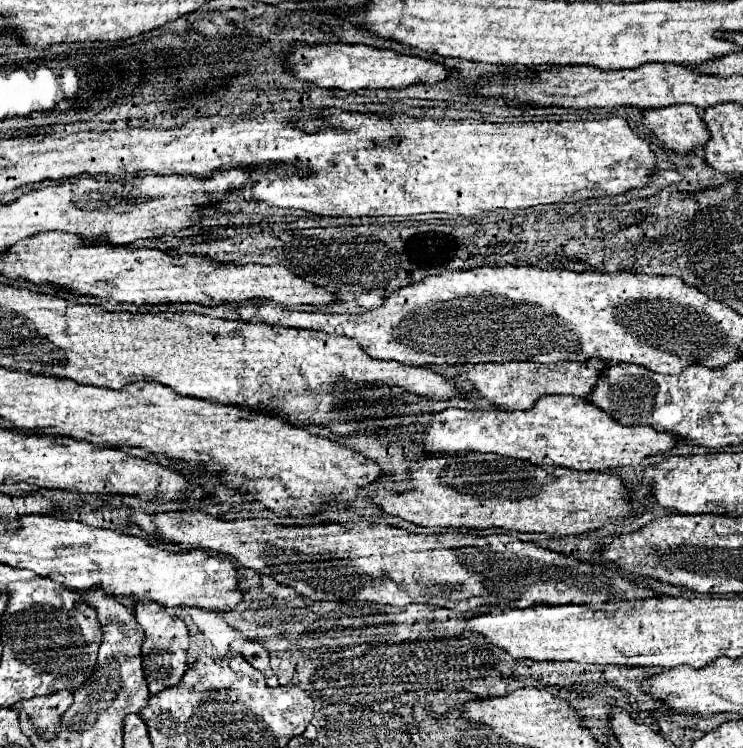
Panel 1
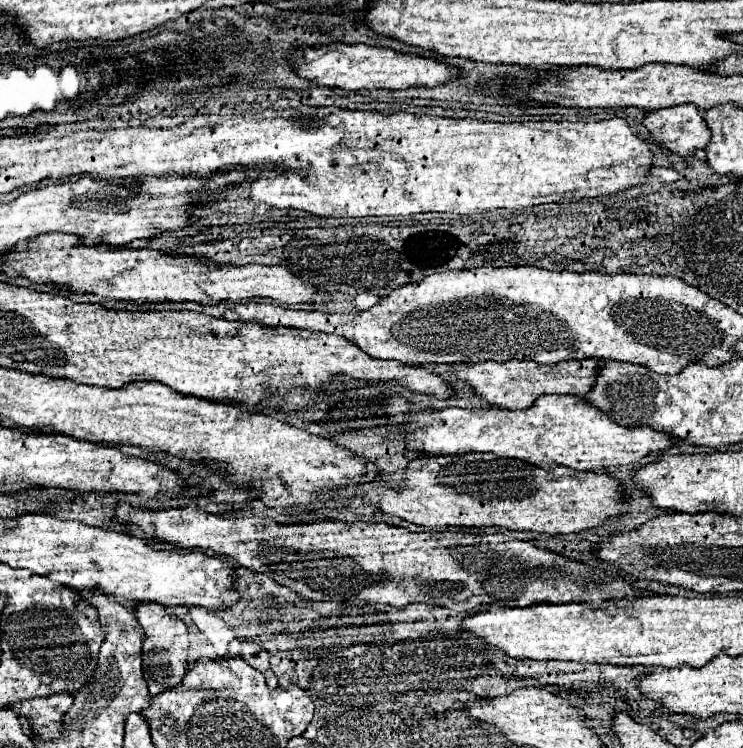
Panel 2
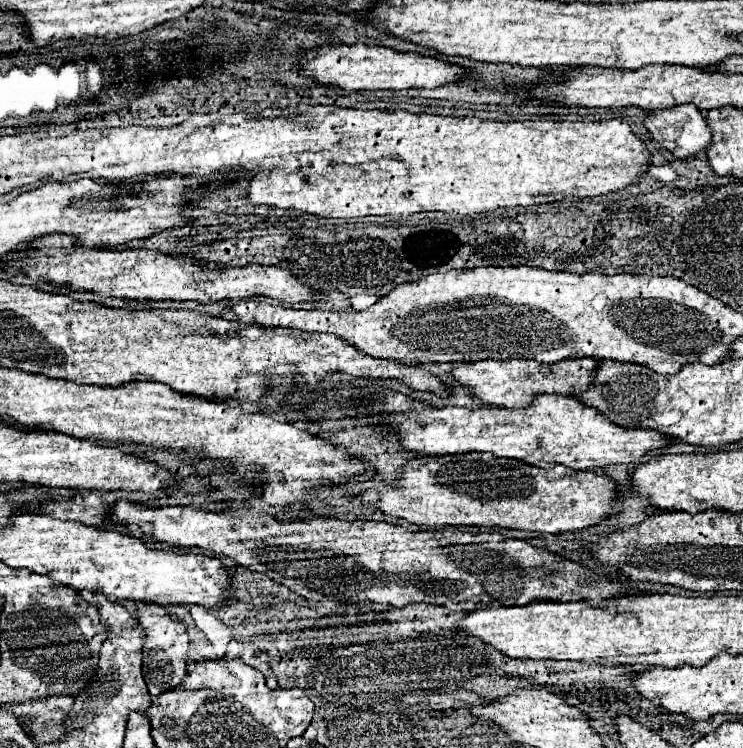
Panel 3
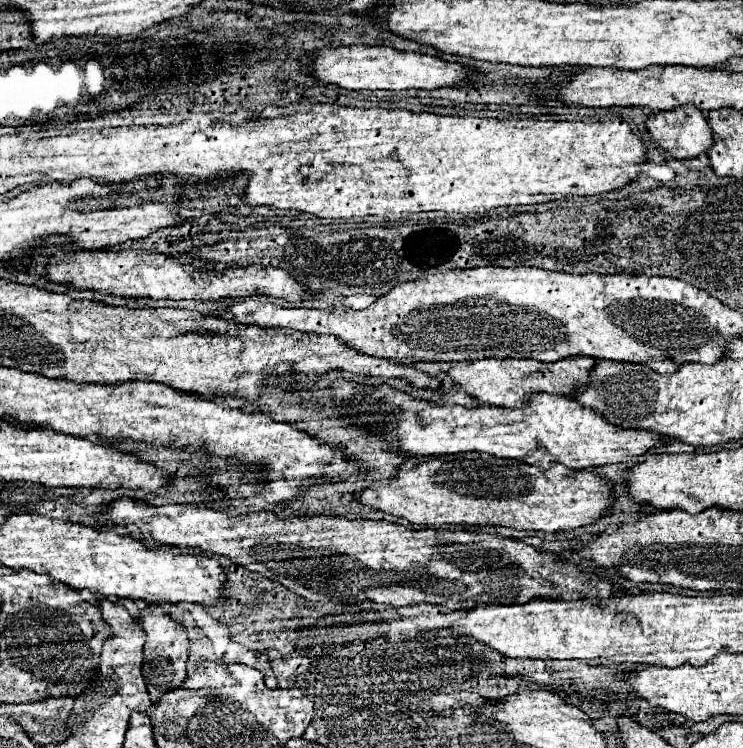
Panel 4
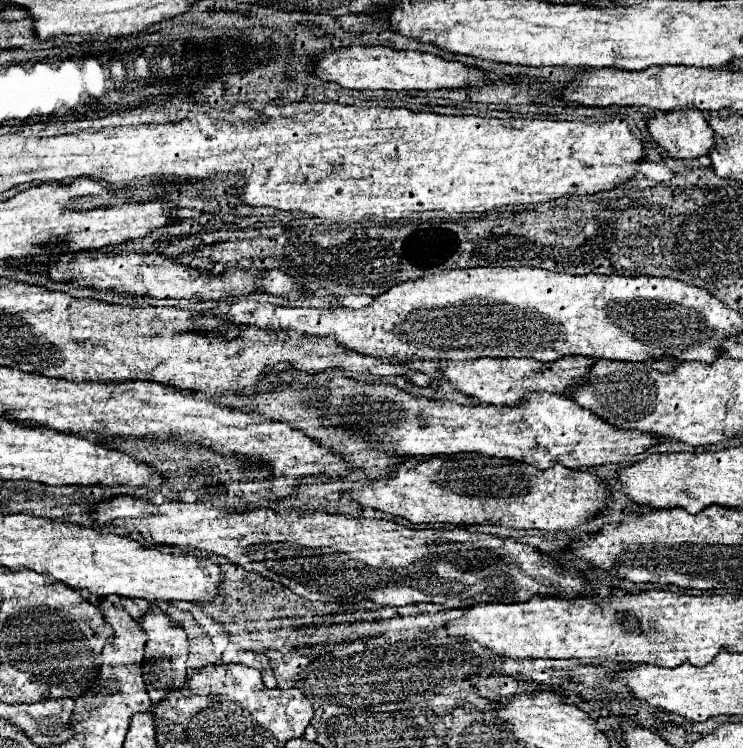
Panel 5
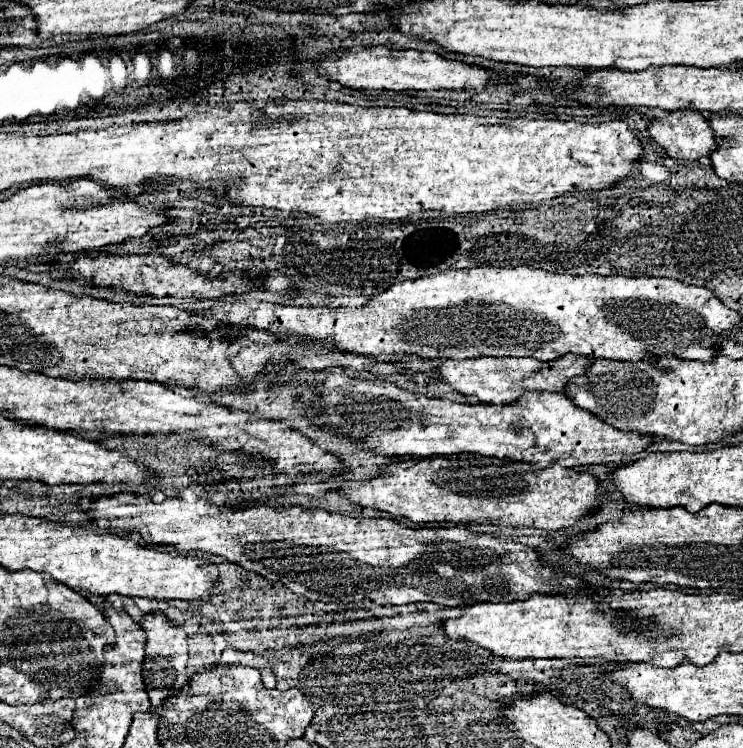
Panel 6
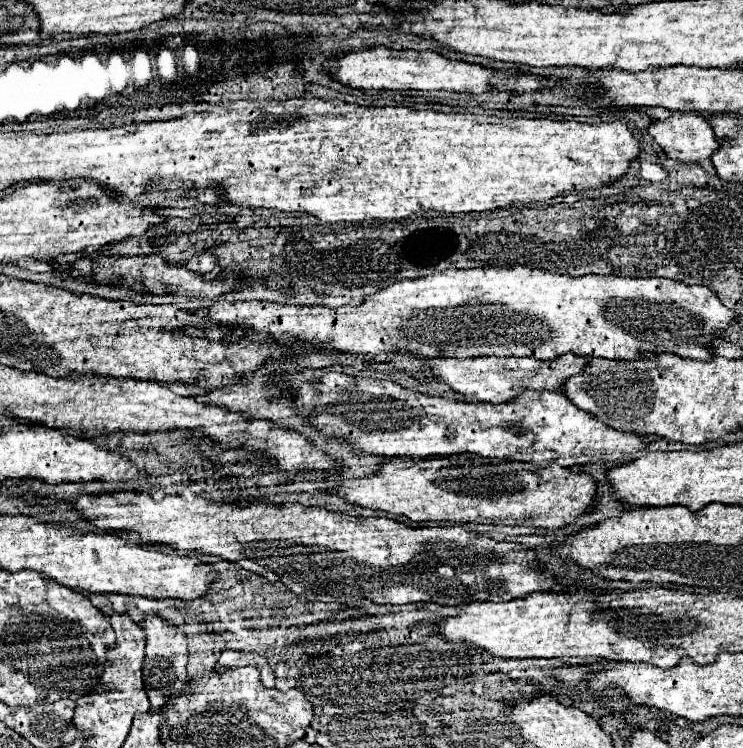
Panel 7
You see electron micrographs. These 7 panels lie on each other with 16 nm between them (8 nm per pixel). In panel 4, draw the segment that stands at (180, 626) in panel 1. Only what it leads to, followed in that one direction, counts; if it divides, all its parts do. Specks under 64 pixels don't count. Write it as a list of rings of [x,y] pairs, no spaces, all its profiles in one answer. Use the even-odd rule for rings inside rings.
[[[146,606],[140,610],[140,624],[144,626],[148,638],[144,644],[144,664],[142,664],[142,674],[144,680],[148,682],[148,692],[150,698],[156,700],[164,692],[178,688],[184,678],[186,678],[186,660],[188,660],[188,636],[182,624],[174,622],[172,618],[166,616],[164,608],[160,606]]]

